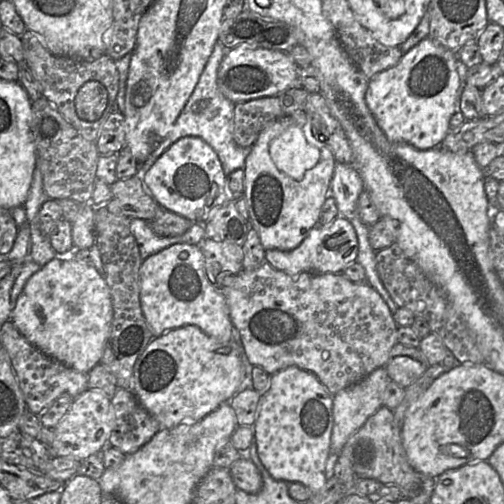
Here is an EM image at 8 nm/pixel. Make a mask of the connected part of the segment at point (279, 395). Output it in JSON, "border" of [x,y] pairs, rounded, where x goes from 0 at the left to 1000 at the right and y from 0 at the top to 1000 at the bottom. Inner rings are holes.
{"border":[[[573,726],[538,744],[532,770],[518,780],[502,863],[512,909],[542,950],[597,958],[619,980],[643,966],[661,849],[659,806],[661,784],[621,740]]]}

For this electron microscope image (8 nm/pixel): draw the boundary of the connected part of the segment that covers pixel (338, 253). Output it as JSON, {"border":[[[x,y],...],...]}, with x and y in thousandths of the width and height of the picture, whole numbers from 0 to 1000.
{"border":[[[681,429],[665,433],[649,448],[627,446],[601,480],[581,496],[528,494],[526,518],[542,532],[573,542],[597,540],[679,542],[710,508],[710,472],[698,444]]]}

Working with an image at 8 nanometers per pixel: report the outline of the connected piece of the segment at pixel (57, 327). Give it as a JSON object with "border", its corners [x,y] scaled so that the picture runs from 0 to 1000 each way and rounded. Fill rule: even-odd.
{"border":[[[113,510],[52,560],[20,637],[73,692],[149,736],[175,742],[200,720],[224,635],[224,605],[210,556],[183,524]]]}

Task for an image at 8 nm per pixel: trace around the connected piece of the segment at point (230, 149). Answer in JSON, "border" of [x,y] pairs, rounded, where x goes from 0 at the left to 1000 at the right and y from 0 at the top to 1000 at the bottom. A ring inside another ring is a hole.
{"border":[[[433,81],[397,151],[395,163],[375,194],[343,254],[300,308],[278,325],[272,351],[284,357],[290,341],[308,319],[351,278],[369,270],[391,270],[411,282],[431,304],[444,343],[452,351],[468,335],[484,333],[488,313],[500,292],[476,292],[462,276],[462,232],[466,204],[442,188],[433,171],[433,141],[452,99]]]}

